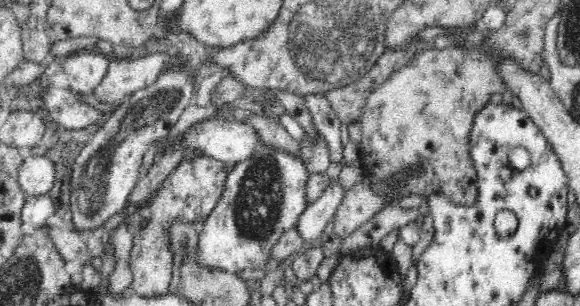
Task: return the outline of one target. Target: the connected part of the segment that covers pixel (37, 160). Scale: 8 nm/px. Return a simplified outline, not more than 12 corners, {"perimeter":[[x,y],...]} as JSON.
{"perimeter":[[30,156],[19,167],[18,183],[26,197],[48,194],[54,163]]}

